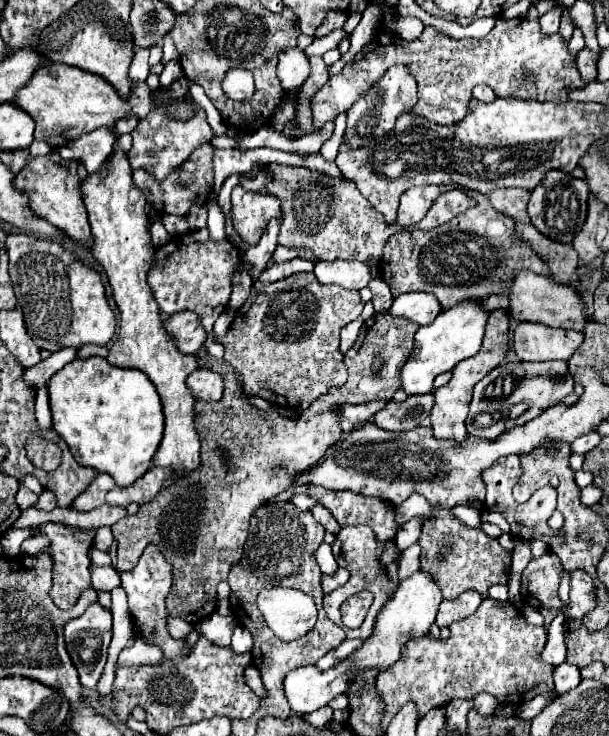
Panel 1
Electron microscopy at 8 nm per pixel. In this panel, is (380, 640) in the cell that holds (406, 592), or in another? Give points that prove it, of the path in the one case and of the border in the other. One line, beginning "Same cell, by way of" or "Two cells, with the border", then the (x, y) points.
Same cell, by way of (394, 615)

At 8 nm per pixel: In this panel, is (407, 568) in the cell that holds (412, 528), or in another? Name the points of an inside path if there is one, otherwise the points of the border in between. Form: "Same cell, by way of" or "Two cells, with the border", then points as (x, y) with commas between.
Two cells, with the border (401, 553), (418, 541)

